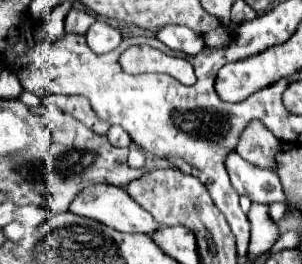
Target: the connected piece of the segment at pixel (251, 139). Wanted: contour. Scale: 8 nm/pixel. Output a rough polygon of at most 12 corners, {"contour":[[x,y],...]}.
{"contour":[[250,123],[238,155],[276,171],[282,143],[262,125]]}

